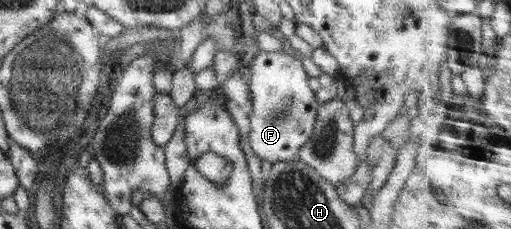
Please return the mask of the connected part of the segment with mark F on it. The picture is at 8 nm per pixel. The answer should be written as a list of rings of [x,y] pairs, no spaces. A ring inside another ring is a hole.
[[[284,49],[274,52],[259,51],[250,63],[251,95],[248,118],[250,148],[266,162],[284,162],[298,159],[298,151],[312,136],[319,103],[308,84],[308,74],[302,61],[287,54]]]

